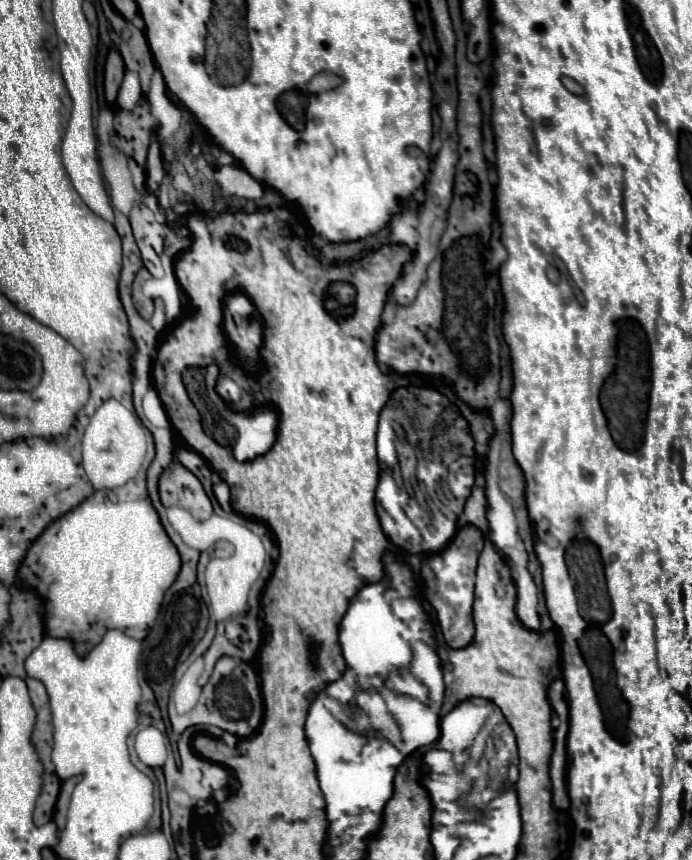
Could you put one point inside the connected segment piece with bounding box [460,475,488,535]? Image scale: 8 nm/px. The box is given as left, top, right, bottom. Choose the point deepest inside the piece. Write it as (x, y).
(474, 513)

